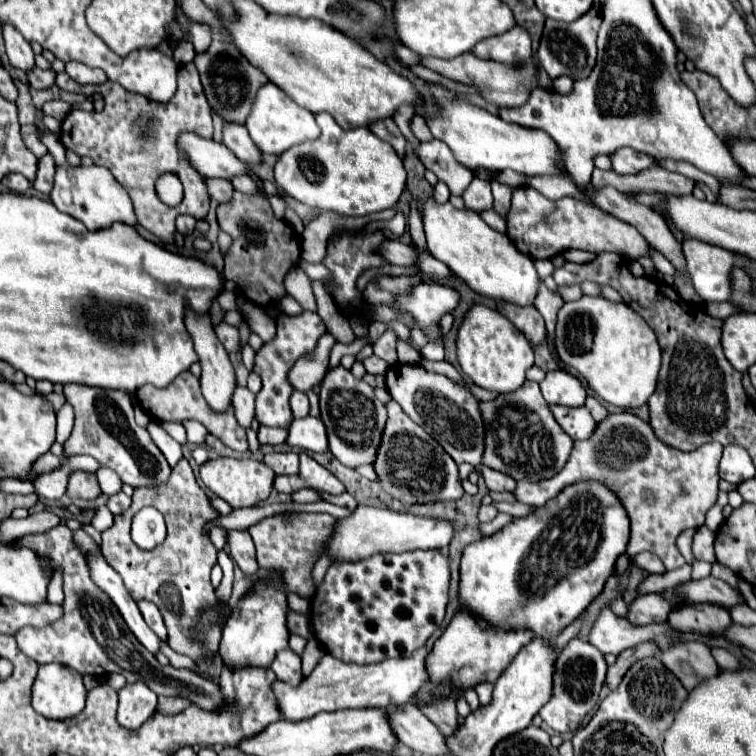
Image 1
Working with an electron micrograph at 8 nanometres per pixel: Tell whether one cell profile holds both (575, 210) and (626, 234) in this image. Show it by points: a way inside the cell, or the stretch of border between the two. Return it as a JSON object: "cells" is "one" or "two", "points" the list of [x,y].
{"cells":"one","points":[[601,230]]}

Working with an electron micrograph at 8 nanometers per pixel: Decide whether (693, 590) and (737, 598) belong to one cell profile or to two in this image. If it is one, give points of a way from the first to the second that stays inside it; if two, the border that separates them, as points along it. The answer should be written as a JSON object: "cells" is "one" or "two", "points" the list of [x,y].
{"cells":"one","points":[[715,594]]}

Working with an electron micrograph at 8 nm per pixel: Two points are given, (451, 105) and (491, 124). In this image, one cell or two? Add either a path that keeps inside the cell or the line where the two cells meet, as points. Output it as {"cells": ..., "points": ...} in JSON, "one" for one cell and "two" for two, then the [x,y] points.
{"cells":"one","points":[[472,117]]}

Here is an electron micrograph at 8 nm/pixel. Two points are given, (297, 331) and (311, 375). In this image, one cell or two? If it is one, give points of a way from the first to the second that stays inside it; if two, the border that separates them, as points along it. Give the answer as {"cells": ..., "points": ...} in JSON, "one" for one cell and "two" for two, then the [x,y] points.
{"cells":"two","points":[[294,390],[294,387],[290,386],[289,371],[294,367],[297,359],[302,358],[302,356],[309,354],[315,349],[317,341],[327,332]]}

